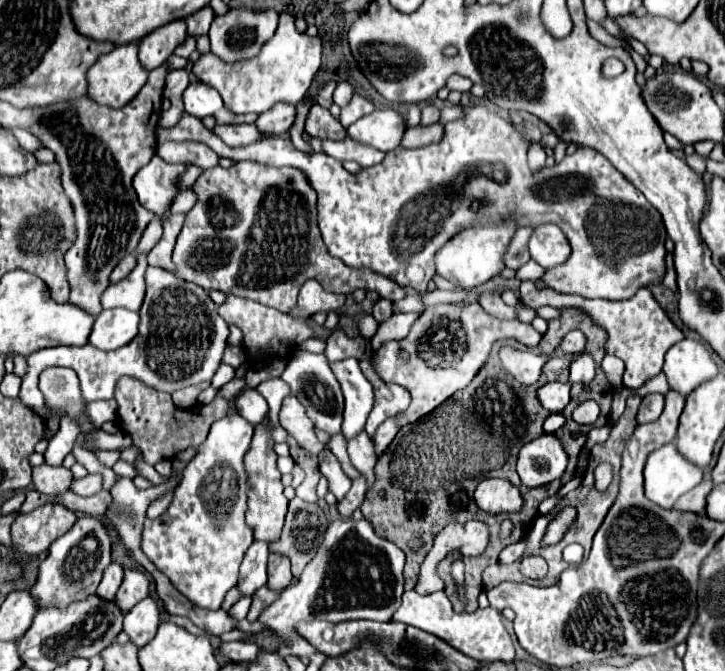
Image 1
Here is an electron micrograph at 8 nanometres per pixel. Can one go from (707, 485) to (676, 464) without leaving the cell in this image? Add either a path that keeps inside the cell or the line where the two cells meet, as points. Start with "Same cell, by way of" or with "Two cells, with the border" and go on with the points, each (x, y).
Two cells, with the border (674, 507), (675, 502), (684, 493), (692, 490), (704, 479)

